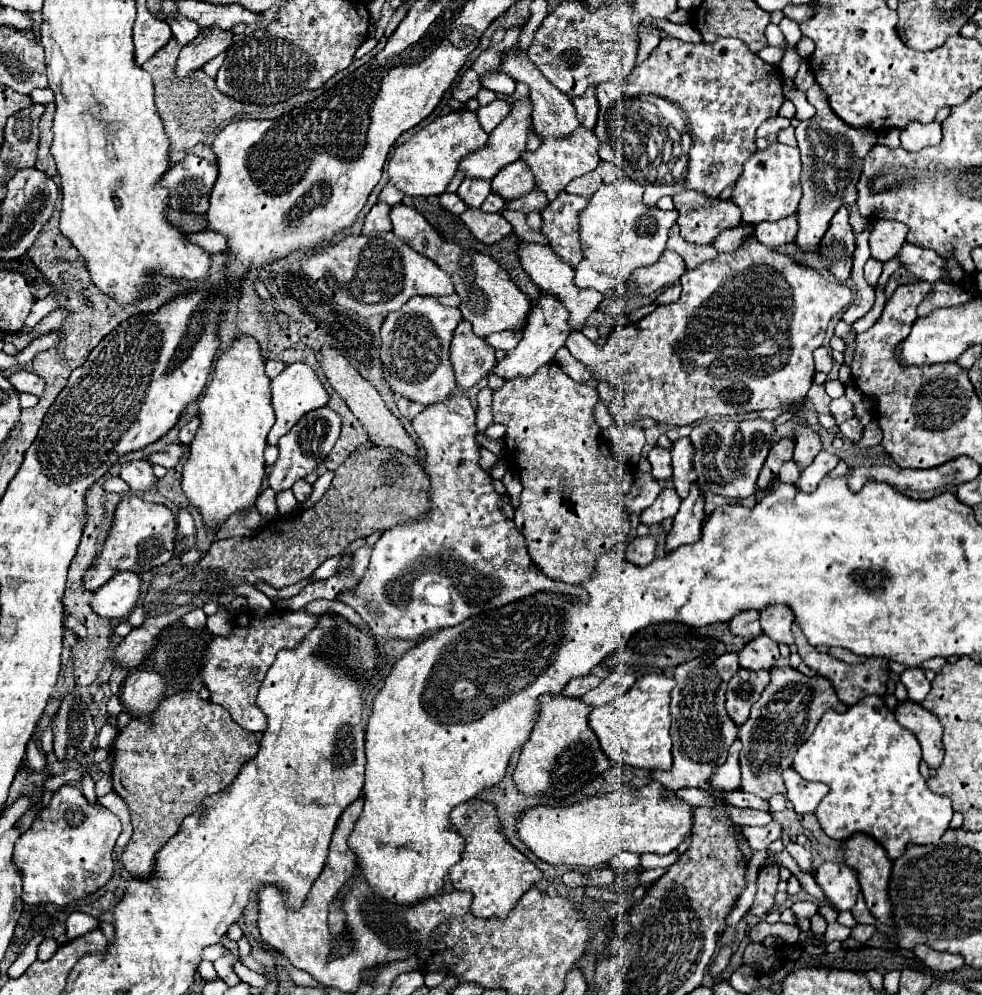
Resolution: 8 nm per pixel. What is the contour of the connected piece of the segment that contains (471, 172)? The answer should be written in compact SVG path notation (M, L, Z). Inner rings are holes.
M529 98L515 100L513 102L513 110L509 112L509 116L489 134L487 146L483 146L481 150L469 154L469 158L463 158L461 164L459 164L459 168L465 170L465 176L469 176L469 178L491 180L501 168L505 168L507 164L519 160L521 152L525 152L529 128L531 128L531 102L529 102Z

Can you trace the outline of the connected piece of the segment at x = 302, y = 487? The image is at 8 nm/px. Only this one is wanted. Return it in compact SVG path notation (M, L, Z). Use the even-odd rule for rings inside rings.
M299 480L299 482L295 482L295 486L291 490L297 500L307 500L311 494L311 484L307 480Z

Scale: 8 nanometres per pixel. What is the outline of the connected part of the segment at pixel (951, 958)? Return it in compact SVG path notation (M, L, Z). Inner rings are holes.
M915 946L915 956L931 970L937 972L951 972L963 966L963 958L957 954L949 954L949 952L937 952L929 946Z

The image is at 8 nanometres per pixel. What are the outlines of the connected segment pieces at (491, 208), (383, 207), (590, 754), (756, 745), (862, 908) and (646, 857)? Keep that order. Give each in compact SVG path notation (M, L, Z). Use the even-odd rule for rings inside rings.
M491 192L487 196L487 200L481 204L481 210L485 210L485 212L501 212L503 208L505 208L505 200L495 192Z
M377 202L371 212L365 216L365 226L363 226L363 234L369 234L373 230L379 232L389 232L391 230L391 220L389 220L389 212L391 206L385 202Z
M547 694L541 700L537 724L525 742L513 780L523 794L549 794L555 798L567 796L591 782L609 768L609 760L599 748L597 736L589 726L591 708L579 698L565 698L563 694Z
M775 666L771 670L771 682L763 690L761 698L755 702L749 720L739 726L739 740L743 744L739 754L739 790L751 792L763 800L769 800L775 794L785 794L781 772L791 766L797 748L809 738L809 734L829 708L835 712L847 710L847 706L837 698L827 678L807 678L795 668Z
M861 894L857 896L857 902L855 902L855 906L853 906L851 914L855 916L855 920L857 920L859 924L875 924L875 918L871 916L869 908L865 906L865 900L863 900L863 896L861 896Z
M677 852L671 854L643 854L641 866L643 868L667 868L677 860Z

